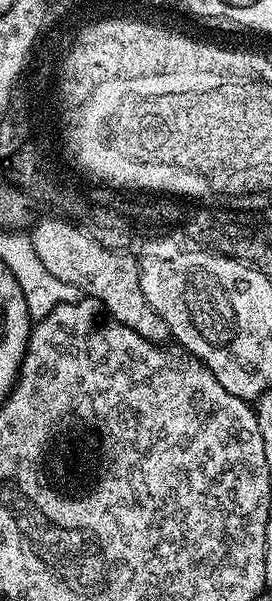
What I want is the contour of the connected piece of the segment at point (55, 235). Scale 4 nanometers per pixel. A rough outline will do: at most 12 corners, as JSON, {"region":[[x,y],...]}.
{"region":[[65,224],[29,235],[46,269],[157,345],[170,337],[138,262]]}

